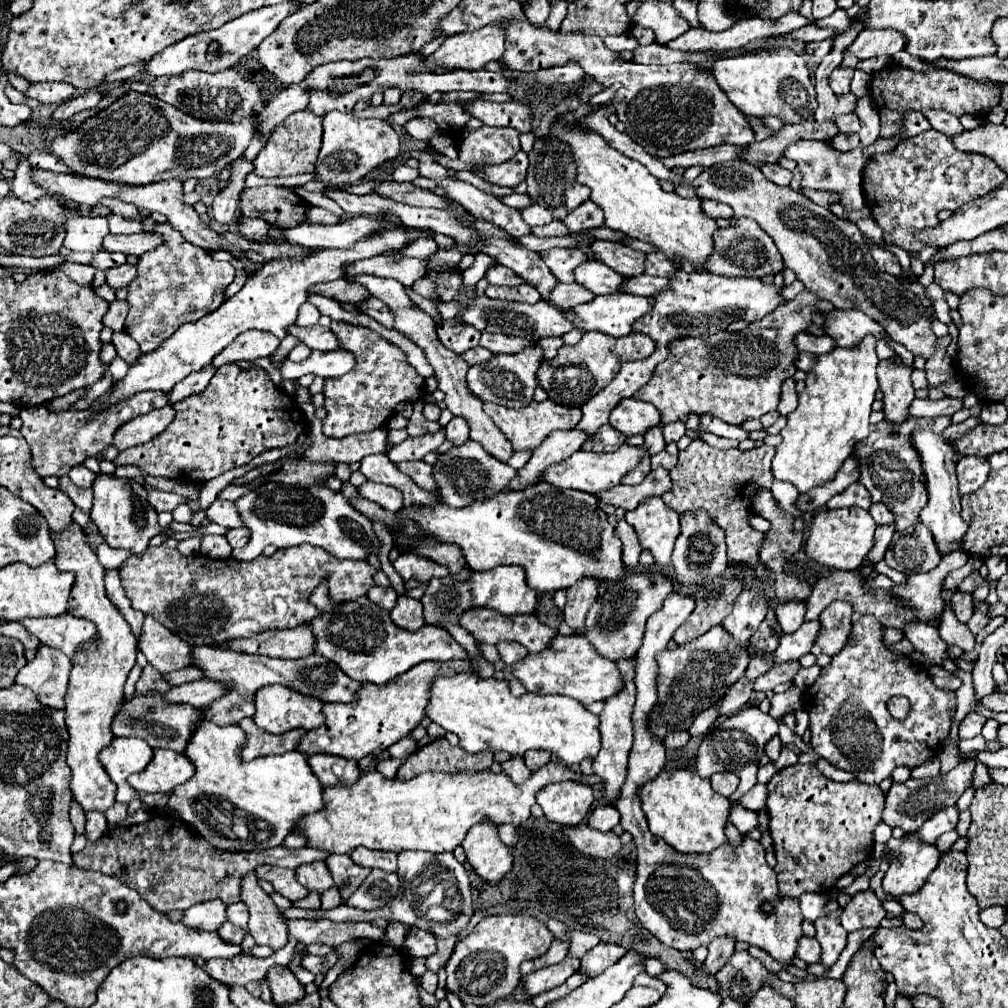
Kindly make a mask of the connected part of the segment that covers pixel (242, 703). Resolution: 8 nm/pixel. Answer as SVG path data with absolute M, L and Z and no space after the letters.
M193 646L193 656L191 656L191 666L197 666L203 670L207 680L223 682L231 690L217 698L213 704L201 708L203 718L217 724L217 726L229 726L237 724L245 716L255 714L255 692L267 684L281 684L287 688L293 688L305 696L317 698L321 702L349 702L353 700L357 688L361 686L359 682L351 680L337 664L327 660L321 654L311 654L299 660L285 660L285 658L271 658L263 654L243 654L227 648L215 648L215 646Z

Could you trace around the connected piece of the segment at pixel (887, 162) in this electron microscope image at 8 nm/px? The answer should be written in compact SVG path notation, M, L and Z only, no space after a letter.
M927 130L899 142L893 152L869 158L863 172L863 192L873 220L883 230L883 238L907 252L919 252L911 240L913 232L939 224L937 212L945 208L957 210L969 200L989 194L997 184L1005 182L1005 176L987 156L959 152L947 136L941 136L937 130Z

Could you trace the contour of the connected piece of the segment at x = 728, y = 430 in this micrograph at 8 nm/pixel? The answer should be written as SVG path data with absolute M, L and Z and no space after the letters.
M701 414L699 416L699 428L697 430L687 430L685 434L689 438L699 438L701 432L711 432L715 436L721 436L721 438L735 438L735 440L745 440L747 438L747 432L741 428L741 426L729 426L727 422L711 416L711 414Z

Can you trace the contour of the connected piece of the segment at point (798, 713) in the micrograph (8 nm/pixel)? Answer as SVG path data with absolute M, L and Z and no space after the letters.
M799 708L794 712L794 716L797 724L794 732L799 736L803 736L806 729L809 727L809 714L807 714L807 710L804 708Z

